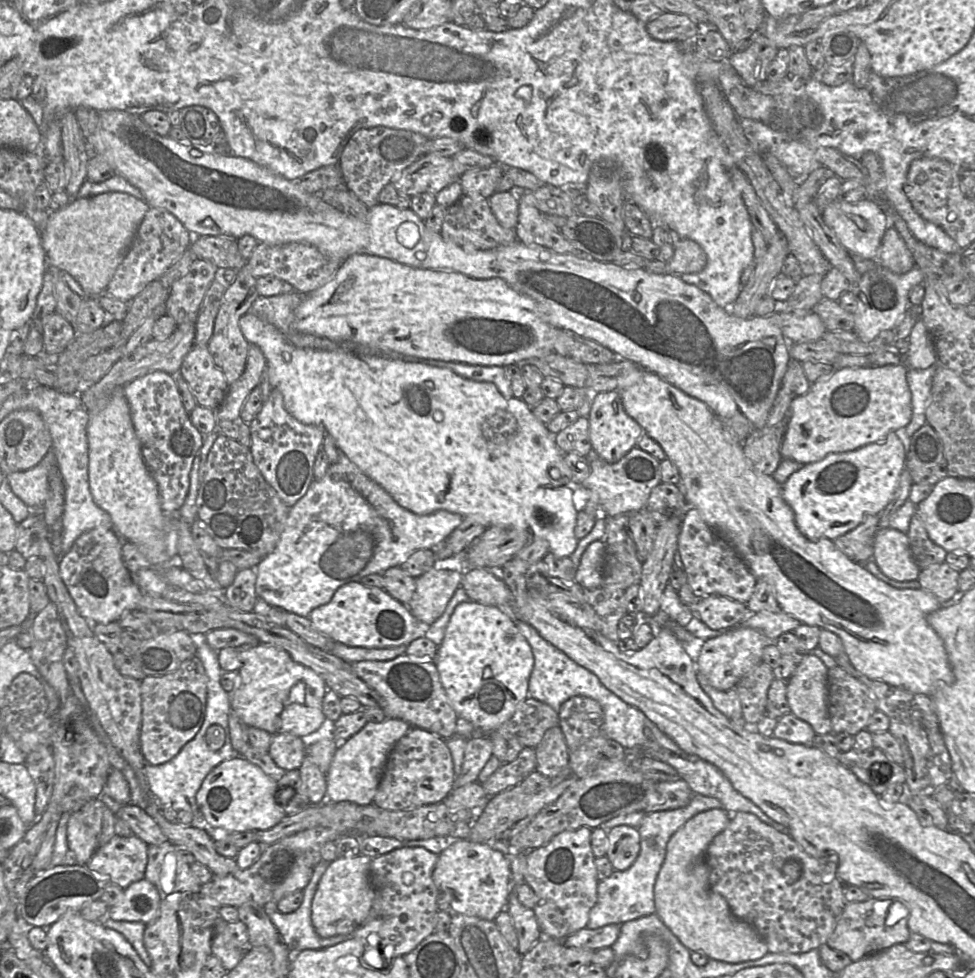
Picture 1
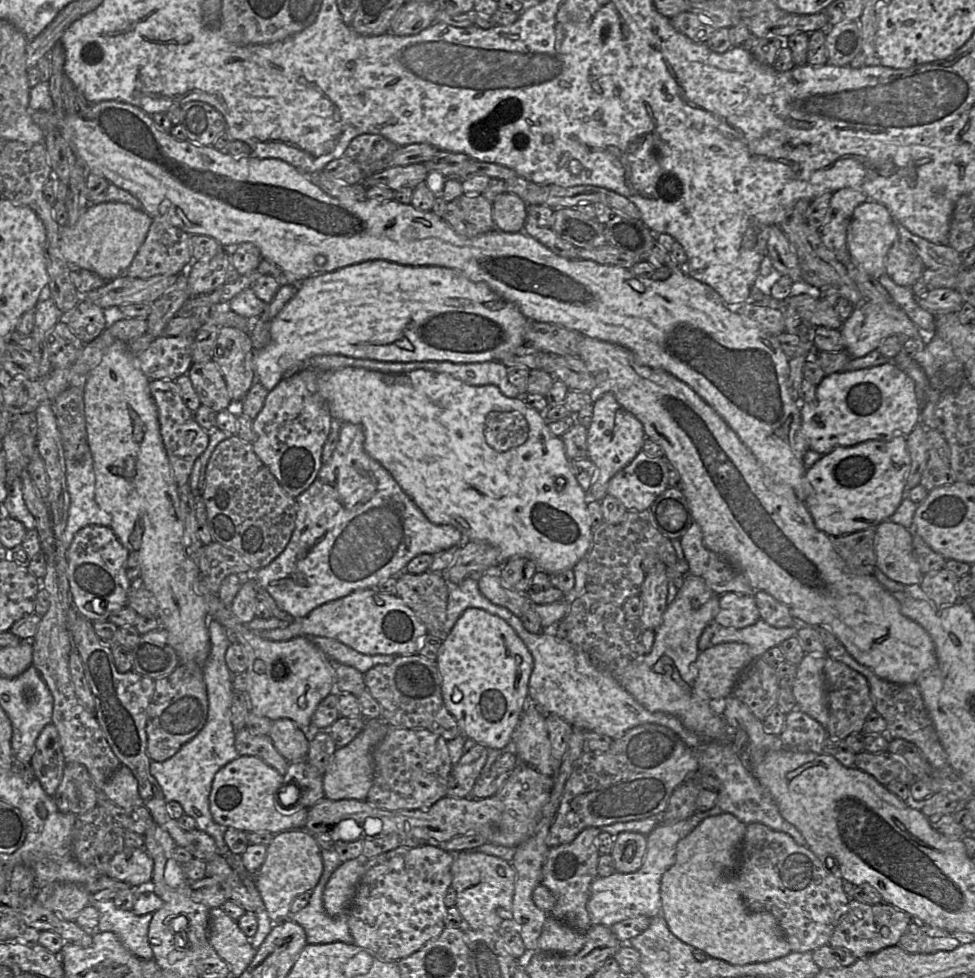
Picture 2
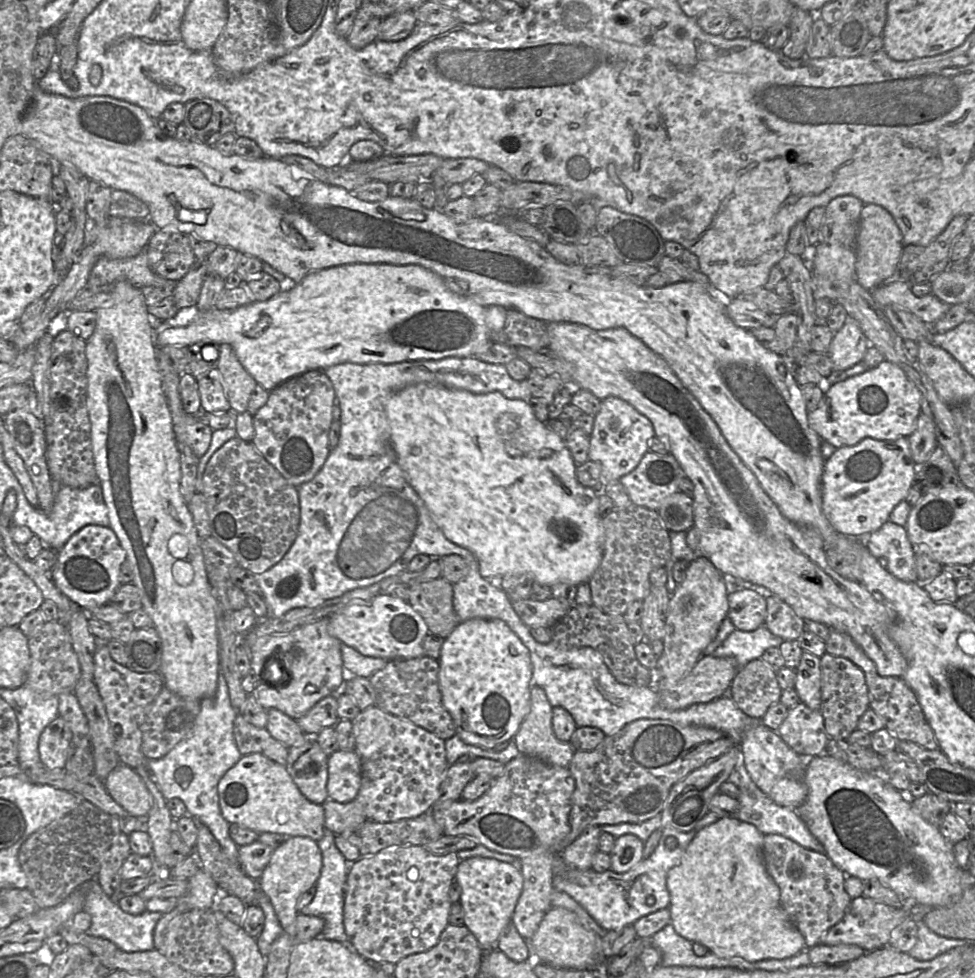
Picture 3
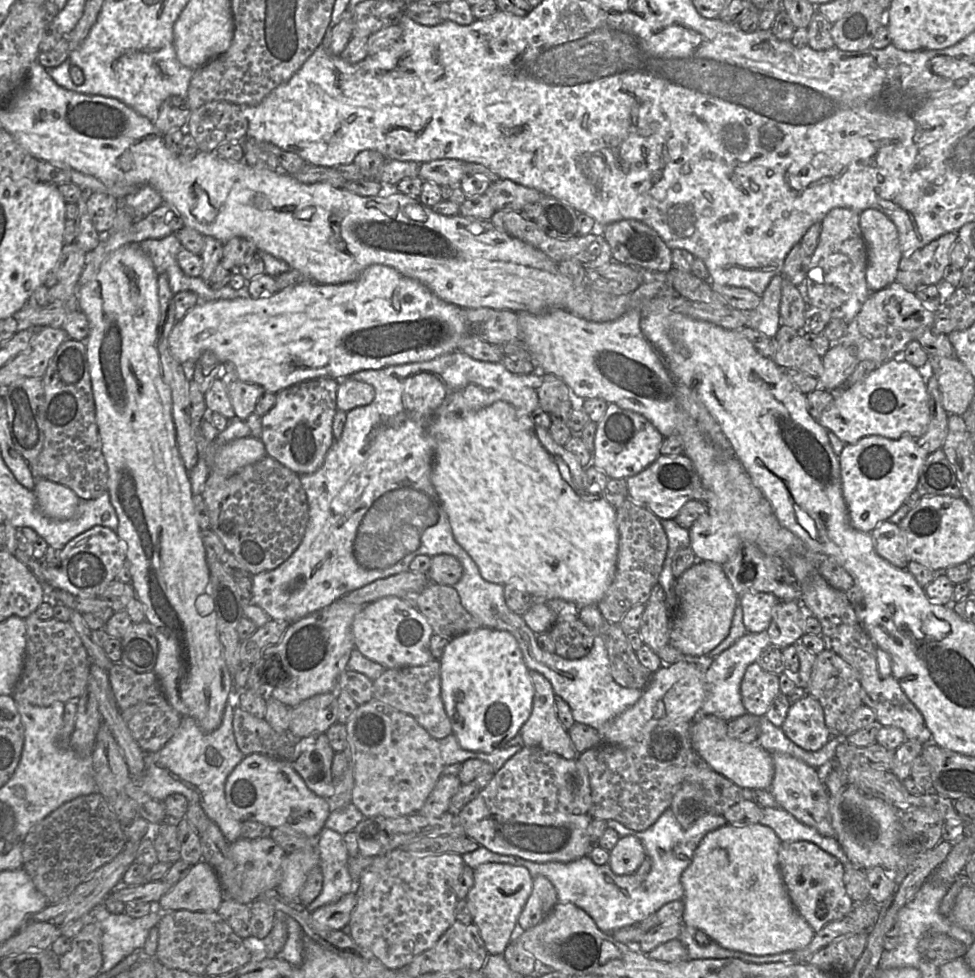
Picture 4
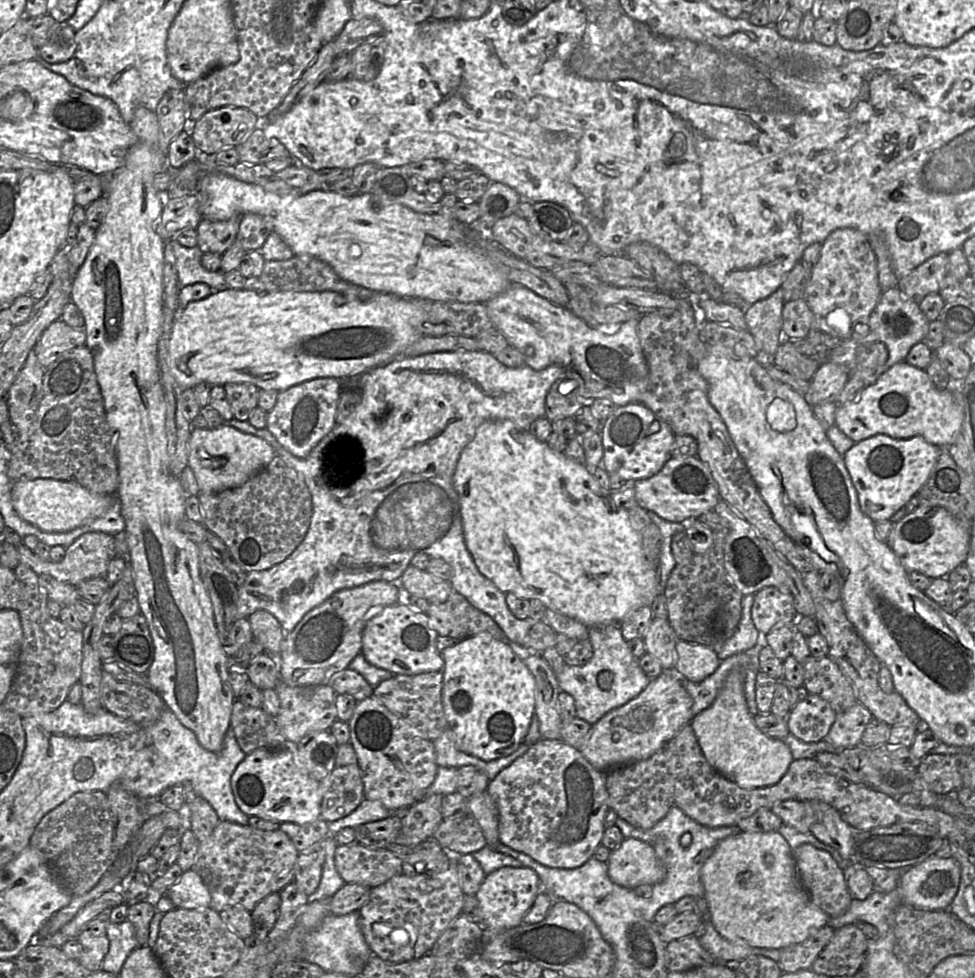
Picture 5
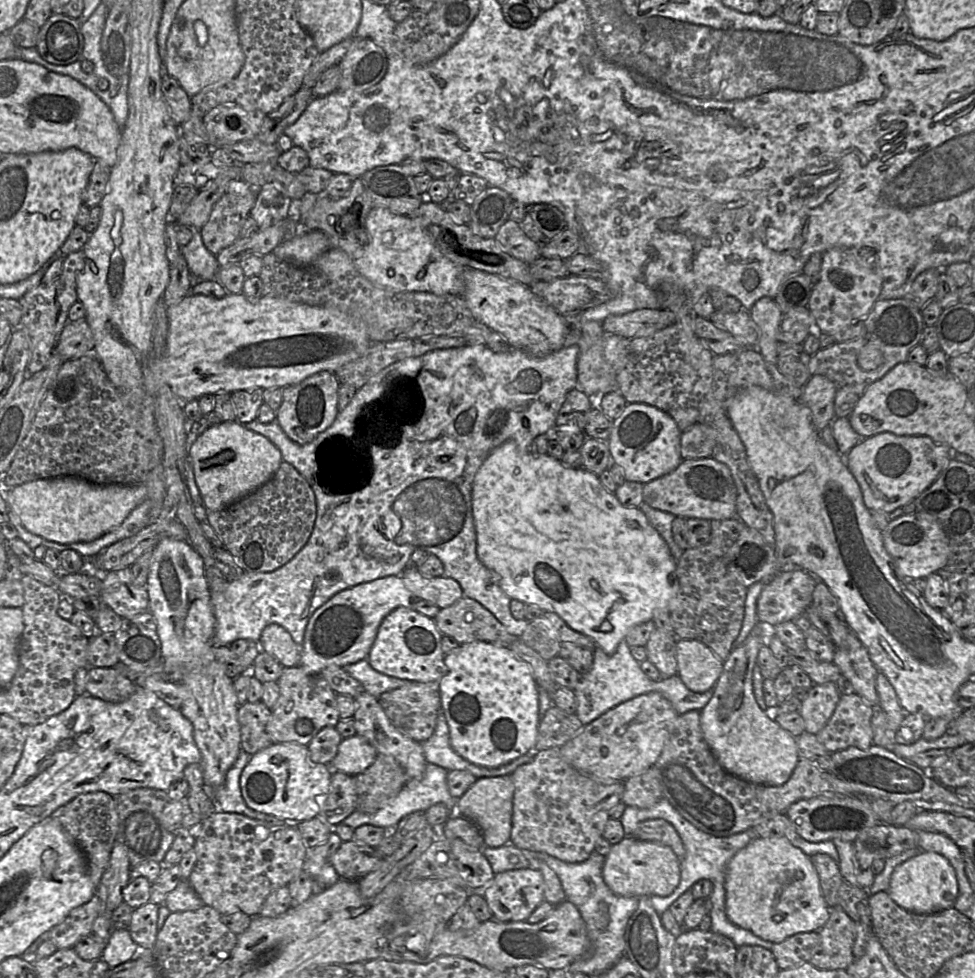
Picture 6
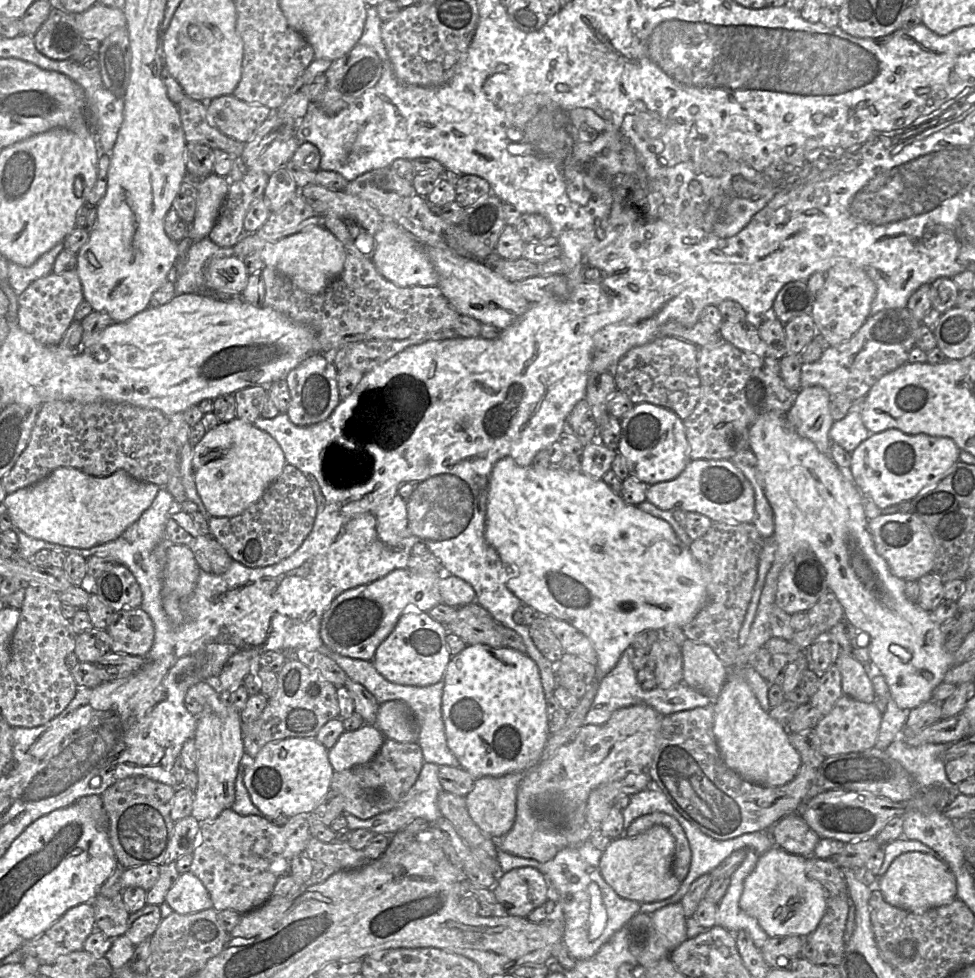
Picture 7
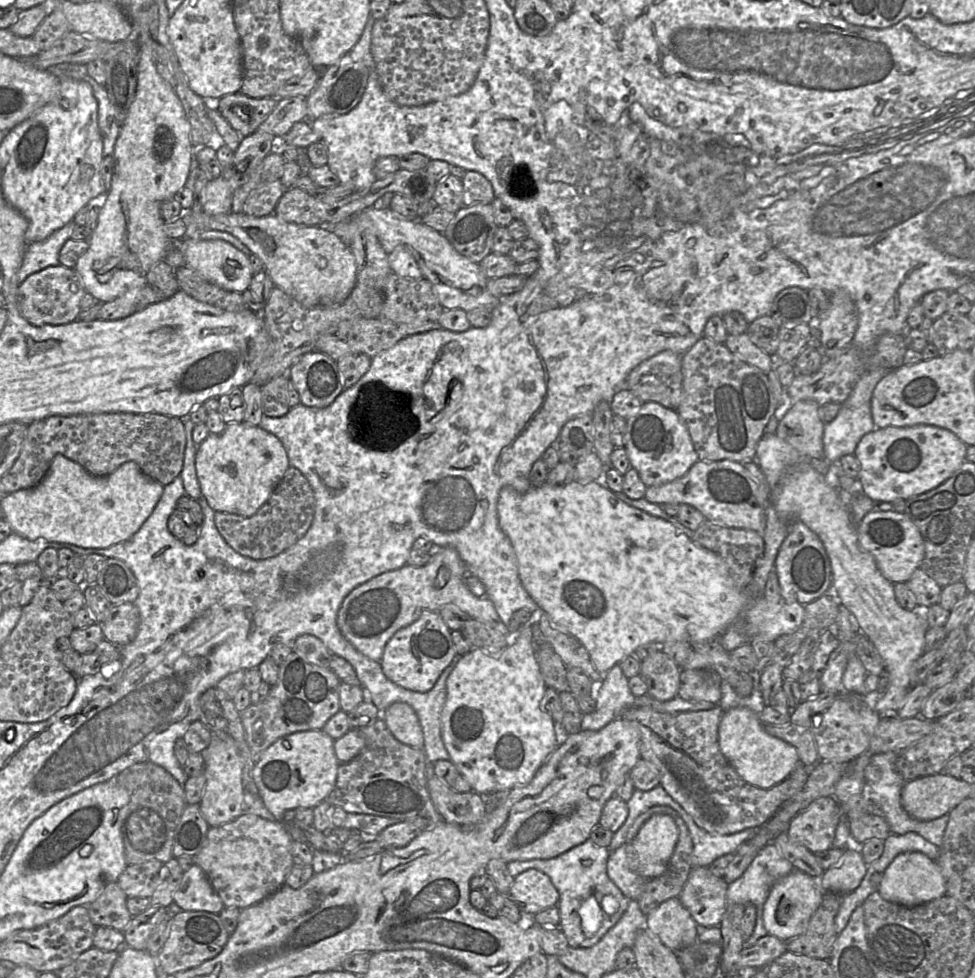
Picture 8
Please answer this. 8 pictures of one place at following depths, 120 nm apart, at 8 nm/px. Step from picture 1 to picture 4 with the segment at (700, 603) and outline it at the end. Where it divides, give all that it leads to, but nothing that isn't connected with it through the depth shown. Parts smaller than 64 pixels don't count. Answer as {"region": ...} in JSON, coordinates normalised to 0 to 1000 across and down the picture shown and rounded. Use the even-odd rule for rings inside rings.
{"region":[[[765,605],[758,610],[762,623],[762,637],[768,647],[787,645],[793,624],[799,612],[791,606]]]}

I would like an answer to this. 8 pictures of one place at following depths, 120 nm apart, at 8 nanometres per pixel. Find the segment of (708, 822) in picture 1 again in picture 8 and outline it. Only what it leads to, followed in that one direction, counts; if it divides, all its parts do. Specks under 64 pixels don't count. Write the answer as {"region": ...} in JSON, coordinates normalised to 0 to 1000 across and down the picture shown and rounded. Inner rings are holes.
{"region":[[[814,890],[798,900],[791,908],[783,927],[783,944],[788,956],[805,963],[823,956],[828,950],[831,939],[843,923],[845,915],[846,912],[839,899],[821,890]]]}

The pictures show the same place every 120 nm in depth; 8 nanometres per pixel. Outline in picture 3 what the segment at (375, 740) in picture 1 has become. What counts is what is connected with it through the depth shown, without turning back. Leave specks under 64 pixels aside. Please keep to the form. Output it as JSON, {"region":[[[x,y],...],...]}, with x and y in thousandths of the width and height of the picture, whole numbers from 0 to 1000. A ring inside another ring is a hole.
{"region":[[[346,767],[336,775],[336,818],[364,818],[370,803],[370,779],[363,767]]]}

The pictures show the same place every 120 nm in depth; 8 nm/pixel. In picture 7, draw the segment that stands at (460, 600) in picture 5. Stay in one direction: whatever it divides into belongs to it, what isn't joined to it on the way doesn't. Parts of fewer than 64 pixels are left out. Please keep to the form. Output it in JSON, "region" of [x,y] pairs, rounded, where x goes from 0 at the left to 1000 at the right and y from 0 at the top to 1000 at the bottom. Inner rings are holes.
{"region":[[[484,616],[468,622],[468,630],[461,637],[452,637],[456,639],[457,644],[472,651],[479,660],[497,658],[506,663],[517,662],[515,650],[510,644],[511,637],[505,629],[489,616]]]}

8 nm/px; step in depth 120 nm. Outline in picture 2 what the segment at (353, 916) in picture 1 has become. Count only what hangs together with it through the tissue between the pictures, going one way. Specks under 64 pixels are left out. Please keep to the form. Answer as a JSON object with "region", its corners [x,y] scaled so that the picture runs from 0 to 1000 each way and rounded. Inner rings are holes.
{"region":[[[365,877],[351,881],[337,898],[331,913],[331,924],[337,937],[355,935],[373,893],[374,879]]]}

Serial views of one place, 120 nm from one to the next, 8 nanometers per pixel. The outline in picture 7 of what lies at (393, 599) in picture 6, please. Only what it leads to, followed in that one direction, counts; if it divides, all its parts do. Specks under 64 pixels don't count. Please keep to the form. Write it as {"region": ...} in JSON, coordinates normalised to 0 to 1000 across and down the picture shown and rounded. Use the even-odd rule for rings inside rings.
{"region":[[[453,579],[448,587],[428,587],[416,580],[352,604],[330,629],[327,644],[330,656],[351,671],[382,676],[387,662],[400,648],[413,627],[438,626],[453,616],[449,595],[461,588],[464,587],[454,583]]]}

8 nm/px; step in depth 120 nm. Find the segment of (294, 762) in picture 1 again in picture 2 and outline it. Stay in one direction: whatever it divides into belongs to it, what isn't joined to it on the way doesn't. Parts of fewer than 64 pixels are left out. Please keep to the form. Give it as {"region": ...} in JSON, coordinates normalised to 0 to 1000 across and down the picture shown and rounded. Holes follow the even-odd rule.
{"region":[[[280,736],[276,753],[283,766],[296,780],[314,776],[319,752],[301,736]]]}

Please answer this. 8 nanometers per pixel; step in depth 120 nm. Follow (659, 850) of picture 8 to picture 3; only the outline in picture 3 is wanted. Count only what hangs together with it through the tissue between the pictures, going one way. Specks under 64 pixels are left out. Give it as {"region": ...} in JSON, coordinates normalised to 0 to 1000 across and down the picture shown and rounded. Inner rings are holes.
{"region":[[[640,853],[631,858],[626,889],[640,893],[648,889],[659,878],[661,861],[649,853]]]}

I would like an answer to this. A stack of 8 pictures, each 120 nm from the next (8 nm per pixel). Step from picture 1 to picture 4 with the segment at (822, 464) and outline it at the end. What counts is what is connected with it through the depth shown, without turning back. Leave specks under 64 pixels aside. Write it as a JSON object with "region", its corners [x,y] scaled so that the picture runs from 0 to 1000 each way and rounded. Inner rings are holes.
{"region":[[[902,445],[883,448],[877,454],[868,454],[861,465],[864,501],[872,535],[875,540],[893,545],[902,536],[911,531],[927,515],[930,508],[939,501],[944,484],[953,463],[941,454],[941,449],[925,446],[912,449]]]}

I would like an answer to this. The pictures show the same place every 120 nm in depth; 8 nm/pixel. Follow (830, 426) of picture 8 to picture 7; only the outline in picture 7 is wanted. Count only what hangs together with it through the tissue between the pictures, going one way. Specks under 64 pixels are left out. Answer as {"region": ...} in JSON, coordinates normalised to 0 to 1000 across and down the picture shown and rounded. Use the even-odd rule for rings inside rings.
{"region":[[[885,409],[877,410],[870,423],[865,428],[856,430],[850,442],[852,452],[861,454],[871,463],[897,444],[885,434],[884,419]]]}

